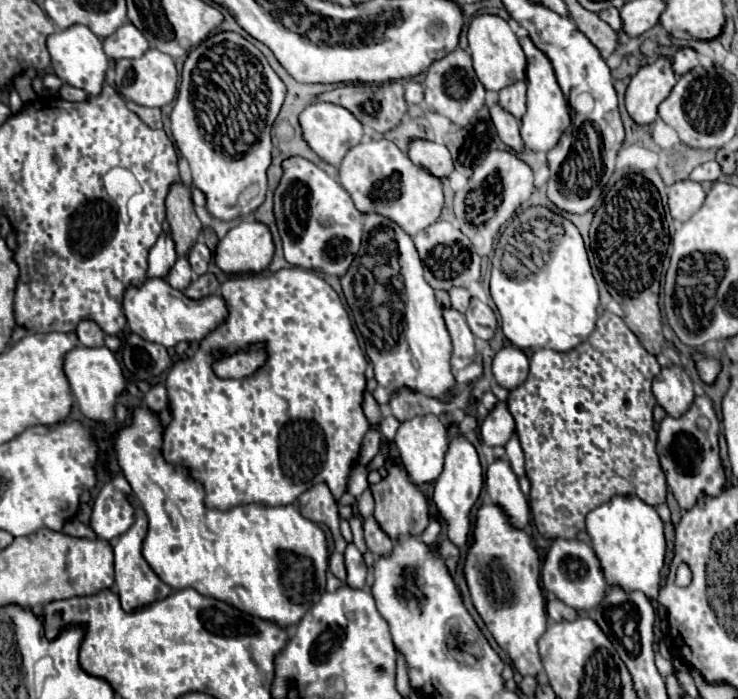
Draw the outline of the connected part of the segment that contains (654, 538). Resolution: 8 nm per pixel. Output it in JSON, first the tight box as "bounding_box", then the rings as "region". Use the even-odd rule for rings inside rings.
{"bounding_box":[586,495,666,599],"region":[[[636,495],[612,497],[608,503],[592,509],[586,515],[588,535],[592,547],[602,563],[608,585],[620,585],[624,591],[642,591],[646,597],[656,599],[660,591],[660,571],[666,557],[664,523],[656,509]]]}

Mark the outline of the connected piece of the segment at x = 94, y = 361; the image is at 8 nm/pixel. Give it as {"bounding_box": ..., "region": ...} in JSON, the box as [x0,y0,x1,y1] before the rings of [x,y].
{"bounding_box":[64,345,126,423],"region":[[[76,345],[74,349],[70,349],[64,357],[64,373],[70,381],[72,393],[78,399],[80,411],[88,419],[102,421],[102,423],[108,423],[110,419],[114,419],[114,403],[116,403],[116,397],[126,387],[126,381],[124,381],[120,363],[116,361],[114,353],[106,345],[102,345],[102,347]]]}

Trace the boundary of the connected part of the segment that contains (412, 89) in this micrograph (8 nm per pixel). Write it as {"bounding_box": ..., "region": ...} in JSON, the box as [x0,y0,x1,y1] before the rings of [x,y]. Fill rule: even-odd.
{"bounding_box":[404,81,424,105],"region":[[[406,81],[406,85],[404,85],[404,97],[406,97],[408,103],[420,105],[422,103],[422,95],[424,95],[424,91],[422,91],[422,85],[420,83]]]}

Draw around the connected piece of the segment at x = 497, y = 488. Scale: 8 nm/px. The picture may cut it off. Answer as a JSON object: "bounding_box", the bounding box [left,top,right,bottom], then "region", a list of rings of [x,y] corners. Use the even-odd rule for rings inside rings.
{"bounding_box":[486,459,530,527],"region":[[[494,459],[488,465],[486,489],[490,493],[492,503],[500,505],[506,511],[512,525],[526,527],[526,523],[530,521],[528,499],[522,495],[520,485],[518,485],[518,477],[514,475],[508,461]]]}

